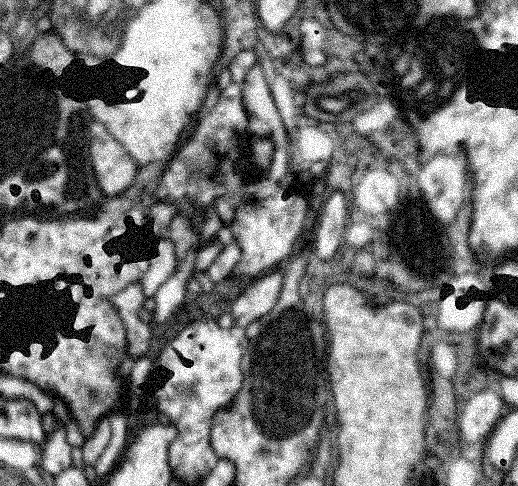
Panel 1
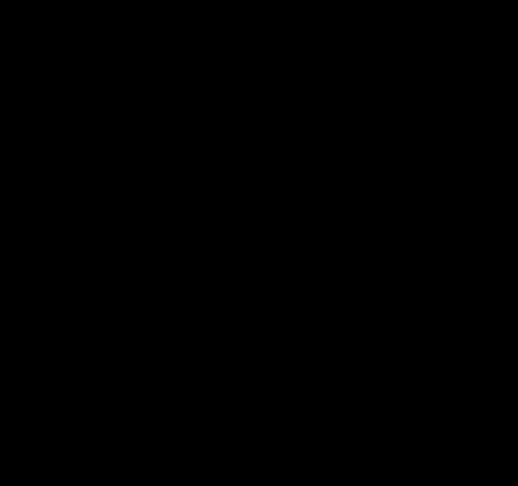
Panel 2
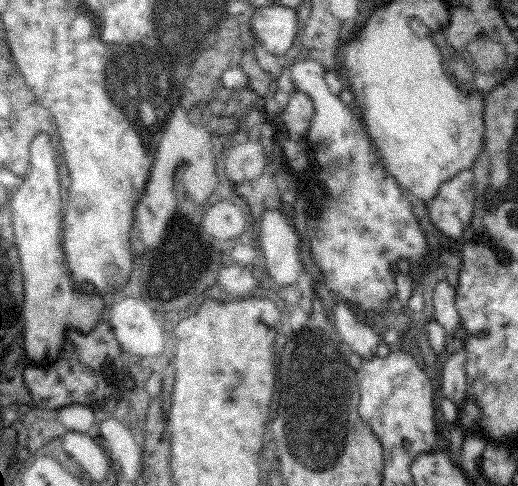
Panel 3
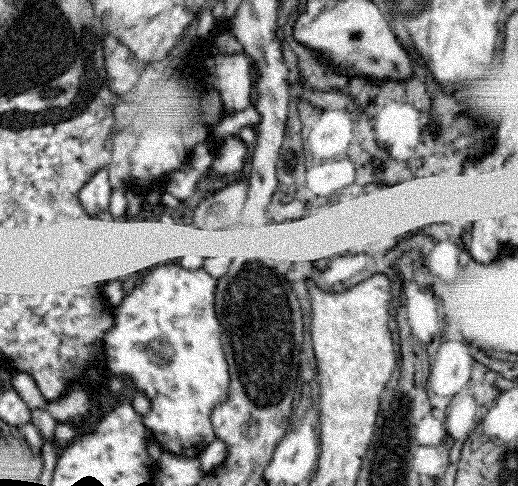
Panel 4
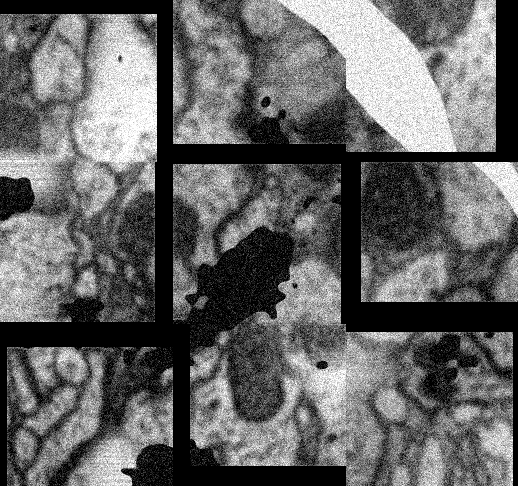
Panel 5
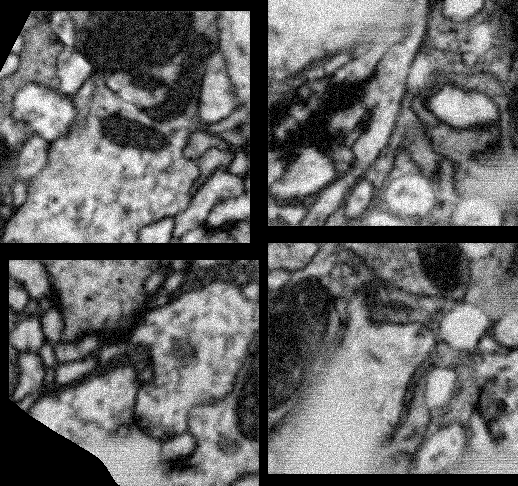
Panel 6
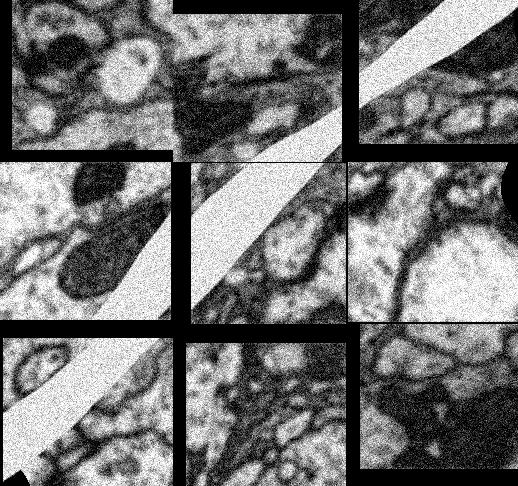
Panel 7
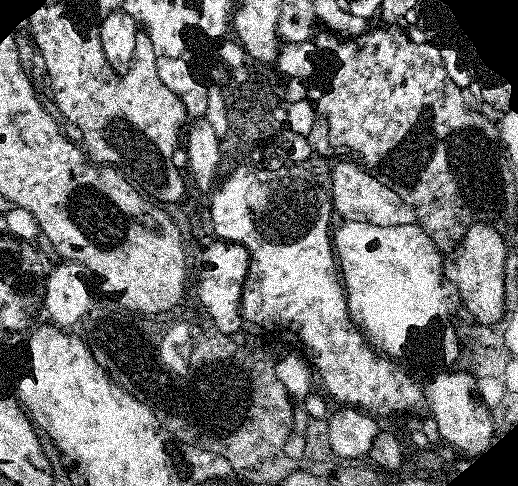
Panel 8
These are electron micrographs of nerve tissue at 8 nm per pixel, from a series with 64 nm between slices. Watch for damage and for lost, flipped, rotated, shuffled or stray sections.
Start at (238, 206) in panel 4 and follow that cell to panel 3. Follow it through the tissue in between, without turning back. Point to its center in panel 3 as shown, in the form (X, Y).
(363, 340)

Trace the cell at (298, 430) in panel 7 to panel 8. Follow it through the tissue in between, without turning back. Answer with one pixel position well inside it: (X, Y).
(299, 120)

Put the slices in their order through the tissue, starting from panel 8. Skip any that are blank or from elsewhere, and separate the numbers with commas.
8, 5, 7, 3, 1, 6, 4

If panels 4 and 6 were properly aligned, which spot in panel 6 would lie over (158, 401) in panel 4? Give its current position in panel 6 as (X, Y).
(154, 382)

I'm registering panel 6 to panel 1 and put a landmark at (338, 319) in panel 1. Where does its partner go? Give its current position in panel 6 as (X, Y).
(360, 308)

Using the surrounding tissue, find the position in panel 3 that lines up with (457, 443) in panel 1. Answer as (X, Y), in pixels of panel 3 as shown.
(143, 467)

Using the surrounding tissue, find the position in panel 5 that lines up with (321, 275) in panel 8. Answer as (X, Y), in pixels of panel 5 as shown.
(187, 139)

